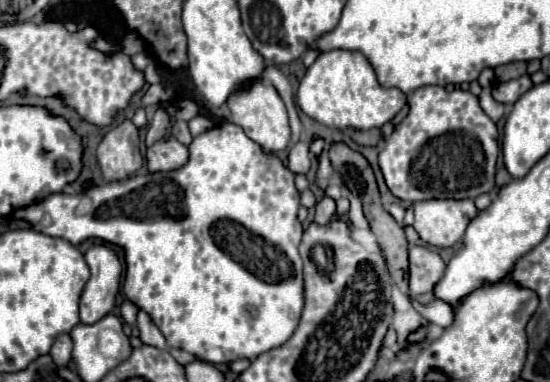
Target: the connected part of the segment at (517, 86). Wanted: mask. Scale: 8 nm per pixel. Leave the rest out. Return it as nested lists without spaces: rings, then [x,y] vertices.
[[[521,76],[517,80],[509,80],[503,84],[495,84],[493,86],[493,98],[501,104],[511,106],[521,94],[525,94],[529,88],[533,86],[533,82],[529,80],[529,76]]]

